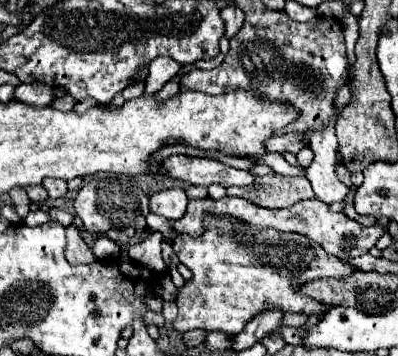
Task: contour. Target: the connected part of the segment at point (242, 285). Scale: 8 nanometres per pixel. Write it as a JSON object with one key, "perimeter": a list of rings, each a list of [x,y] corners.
{"perimeter":[[[229,217],[209,219],[209,227],[201,237],[177,235],[173,249],[193,273],[177,293],[179,315],[173,325],[183,333],[199,327],[235,337],[255,315],[267,309],[323,317],[331,307],[297,293],[297,289],[313,279],[343,279],[357,271],[357,267],[325,253],[319,243],[301,233],[257,231],[257,227],[247,227]]]}

